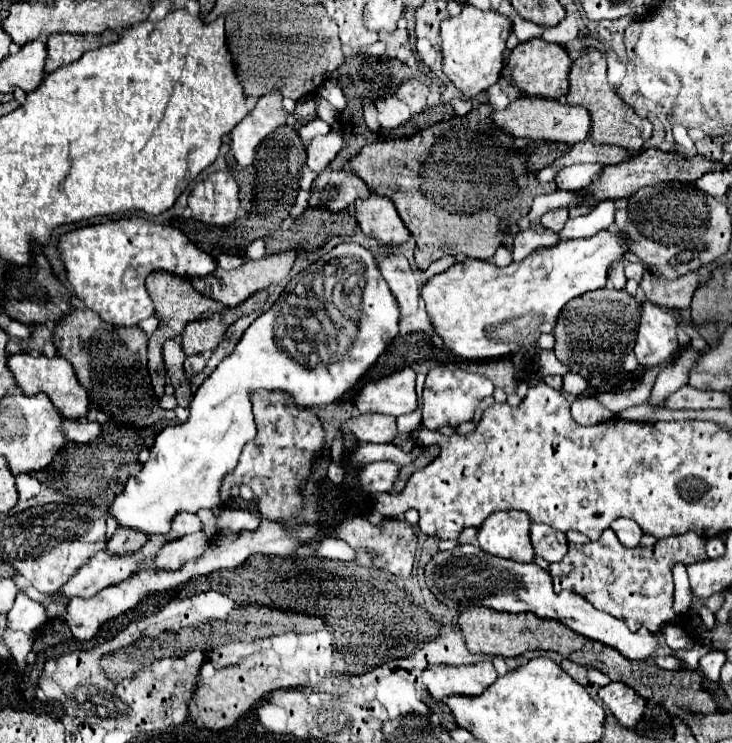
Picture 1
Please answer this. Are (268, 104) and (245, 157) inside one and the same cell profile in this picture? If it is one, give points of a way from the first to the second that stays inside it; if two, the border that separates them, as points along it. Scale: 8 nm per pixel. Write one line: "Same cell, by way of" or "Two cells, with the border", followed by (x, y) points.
Same cell, by way of (251, 128)

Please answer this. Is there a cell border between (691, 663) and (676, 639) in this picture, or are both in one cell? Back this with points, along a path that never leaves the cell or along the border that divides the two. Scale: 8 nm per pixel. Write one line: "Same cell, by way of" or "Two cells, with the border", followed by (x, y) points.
Two cells, with the border (674, 652), (692, 649), (695, 641)

